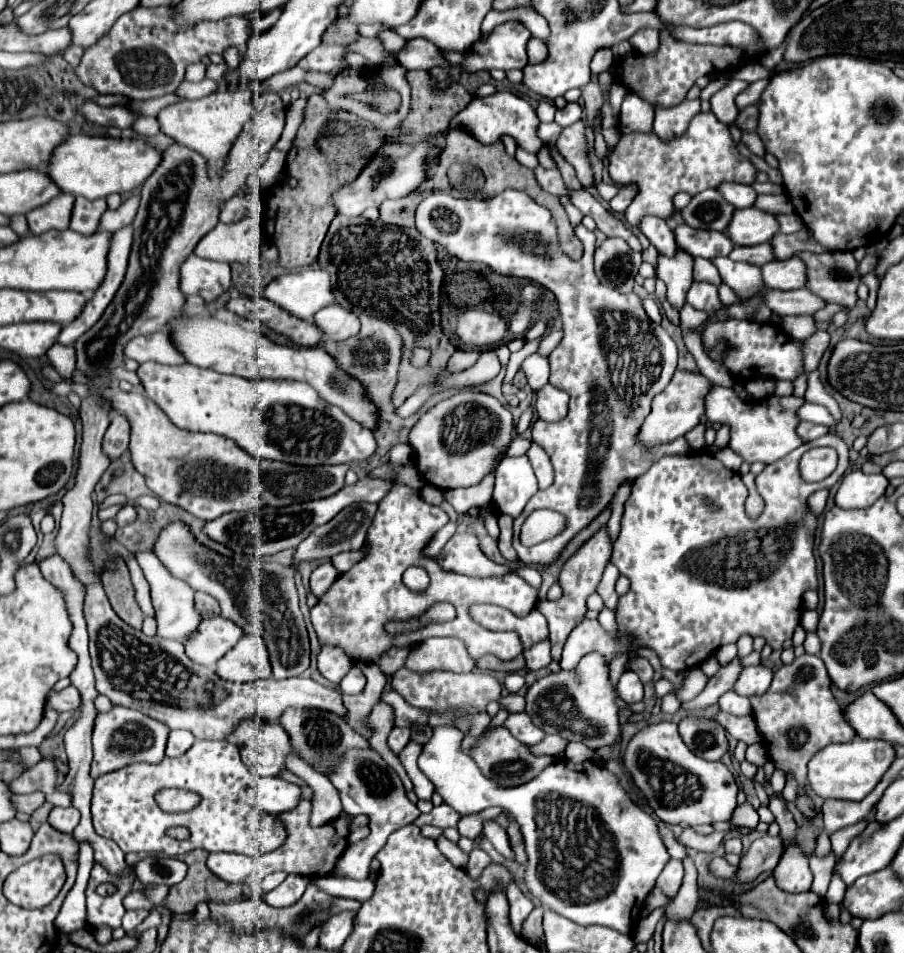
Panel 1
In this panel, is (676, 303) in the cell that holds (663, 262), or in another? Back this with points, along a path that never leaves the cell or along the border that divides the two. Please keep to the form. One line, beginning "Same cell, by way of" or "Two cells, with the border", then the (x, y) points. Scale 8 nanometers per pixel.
Same cell, by way of (677, 275)

